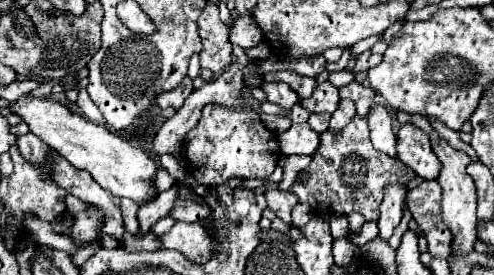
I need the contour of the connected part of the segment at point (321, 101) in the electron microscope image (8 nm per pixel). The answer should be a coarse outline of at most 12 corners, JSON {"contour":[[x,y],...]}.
{"contour":[[318,84],[310,98],[300,100],[308,112],[338,108],[338,88]]}

